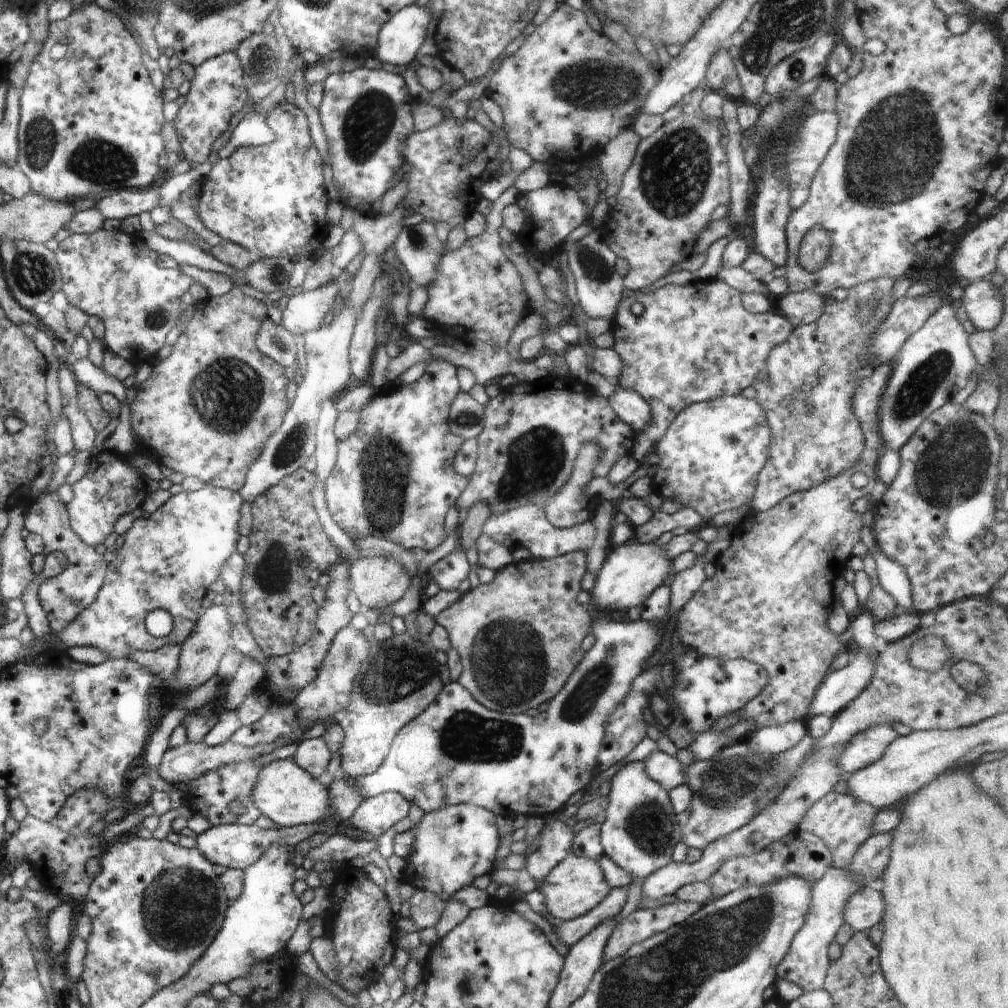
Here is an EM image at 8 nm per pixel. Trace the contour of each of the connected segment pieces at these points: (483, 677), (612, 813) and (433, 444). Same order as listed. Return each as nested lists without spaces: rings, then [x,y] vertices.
[[[573,551],[569,554],[552,559],[525,559],[508,564],[497,572],[496,578],[488,585],[479,585],[478,588],[470,590],[462,595],[451,606],[440,612],[433,620],[440,624],[447,632],[452,647],[458,652],[463,670],[459,680],[461,688],[464,688],[481,706],[497,713],[526,713],[529,709],[544,707],[549,701],[561,692],[567,684],[570,676],[577,670],[577,667],[584,659],[585,652],[582,650],[583,639],[591,632],[594,616],[587,606],[577,602],[577,595],[581,591],[581,581],[587,572],[587,556],[582,551]]]
[[[640,761],[622,767],[613,776],[610,783],[609,804],[605,806],[606,821],[601,824],[601,846],[603,854],[632,879],[630,880],[631,884],[633,879],[646,879],[652,872],[672,861],[673,851],[676,845],[681,842],[681,825],[669,800],[668,790],[644,773]]]
[[[434,360],[426,366],[426,372],[422,377],[412,384],[393,386],[380,390],[380,395],[375,396],[373,400],[363,407],[359,412],[358,429],[349,435],[344,441],[337,442],[337,458],[332,476],[330,476],[324,484],[325,506],[330,516],[330,519],[343,531],[350,541],[356,541],[362,536],[376,536],[392,543],[398,544],[405,550],[420,550],[432,551],[435,550],[447,538],[447,530],[445,528],[445,517],[448,510],[457,502],[458,496],[466,489],[469,478],[462,477],[454,471],[454,460],[456,454],[460,451],[462,444],[465,442],[460,436],[453,434],[448,425],[448,418],[452,402],[456,396],[460,394],[458,381],[458,369],[446,361]]]

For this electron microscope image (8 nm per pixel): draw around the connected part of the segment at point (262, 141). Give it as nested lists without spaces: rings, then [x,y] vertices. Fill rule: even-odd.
[[[254,108],[246,114],[232,132],[228,144],[218,153],[220,159],[226,159],[241,147],[258,147],[266,145],[274,139],[273,133],[266,125],[265,118],[259,115]]]

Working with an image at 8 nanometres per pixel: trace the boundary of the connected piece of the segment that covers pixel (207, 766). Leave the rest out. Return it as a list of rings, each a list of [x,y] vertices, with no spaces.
[[[187,741],[185,744],[182,744],[182,746],[178,746],[178,748],[169,748],[169,750],[166,750],[161,764],[159,765],[158,773],[163,780],[173,786],[176,786],[179,782],[188,784],[188,782],[196,779],[198,776],[204,775],[210,770],[215,770],[219,768],[219,766],[236,761],[256,759],[283,746],[285,746],[283,743],[280,745],[275,743],[274,745],[244,747],[240,744],[230,743],[229,741],[220,745],[208,746],[208,744],[204,742],[194,743]]]

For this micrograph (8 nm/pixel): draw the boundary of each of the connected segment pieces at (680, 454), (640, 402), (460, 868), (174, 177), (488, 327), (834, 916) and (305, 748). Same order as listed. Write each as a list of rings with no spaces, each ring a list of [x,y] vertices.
[[[723,395],[716,399],[703,401],[700,403],[693,403],[685,410],[682,410],[672,421],[668,428],[665,429],[664,435],[654,444],[654,453],[658,455],[658,464],[651,466],[649,471],[649,479],[651,480],[651,494],[656,494],[661,499],[669,499],[679,501],[683,507],[691,507],[699,513],[703,519],[704,525],[710,525],[713,517],[721,511],[736,510],[748,504],[753,498],[757,477],[760,470],[763,468],[767,460],[768,446],[771,440],[771,433],[765,420],[764,412],[761,407],[755,402],[742,395]]]
[[[616,385],[615,394],[608,398],[608,403],[620,420],[635,432],[649,425],[651,413],[648,404],[634,390]]]
[[[471,803],[445,805],[424,814],[415,831],[415,847],[406,858],[403,881],[448,902],[462,888],[483,883],[495,864],[499,833],[494,814]]]
[[[205,161],[204,163],[198,163],[198,166],[194,166],[187,174],[168,173],[166,182],[161,186],[158,205],[165,205],[171,209],[172,205],[180,201],[180,196],[182,196],[183,192],[190,190],[197,181],[201,181],[208,175],[211,166]]]
[[[510,186],[507,190],[504,190],[502,194],[500,194],[500,197],[496,202],[493,202],[492,210],[490,210],[490,214],[488,216],[485,216],[487,221],[487,226],[485,229],[485,232],[483,234],[480,234],[480,236],[476,236],[473,238],[468,238],[460,248],[454,251],[447,251],[443,254],[441,257],[441,260],[439,261],[439,264],[437,265],[437,276],[435,277],[435,280],[433,281],[433,284],[427,288],[427,294],[428,294],[428,303],[425,305],[424,311],[421,313],[423,316],[420,316],[418,318],[424,318],[428,321],[428,324],[432,325],[432,328],[436,329],[436,333],[440,334],[450,334],[452,338],[456,338],[456,340],[460,340],[464,342],[464,344],[468,345],[470,351],[472,352],[472,356],[468,356],[468,364],[464,364],[464,370],[471,372],[474,377],[476,377],[476,383],[479,385],[482,385],[486,387],[487,385],[494,384],[498,380],[500,380],[505,375],[512,375],[514,378],[518,378],[520,381],[524,382],[530,382],[534,383],[535,381],[538,381],[540,379],[549,378],[549,372],[545,370],[538,369],[534,363],[530,361],[524,361],[522,358],[518,358],[515,360],[512,360],[512,358],[509,358],[507,356],[506,352],[506,344],[507,340],[509,339],[511,333],[513,332],[513,329],[526,317],[527,314],[530,314],[532,312],[532,300],[527,296],[522,283],[522,278],[515,268],[514,264],[508,260],[503,252],[502,249],[502,241],[499,238],[499,232],[500,228],[503,227],[503,219],[501,216],[501,211],[506,208],[506,206],[512,205],[513,203],[517,202],[517,198],[519,196],[519,191],[516,189],[516,186]]]
[[[828,867],[826,873],[817,880],[811,895],[811,904],[807,913],[805,926],[794,936],[788,953],[778,964],[777,977],[792,982],[803,991],[816,991],[823,989],[825,977],[830,967],[828,949],[834,942],[838,930],[845,924],[843,909],[849,898],[864,888],[867,883],[852,881],[851,876],[856,875],[850,870]]]
[[[321,737],[312,738],[312,740],[300,739],[298,746],[296,746],[293,762],[317,779],[326,772],[331,754],[327,744]]]

